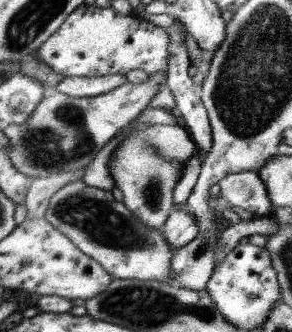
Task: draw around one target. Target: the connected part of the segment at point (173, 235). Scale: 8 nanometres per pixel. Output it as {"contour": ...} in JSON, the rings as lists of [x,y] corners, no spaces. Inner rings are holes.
{"contour":[[[174,207],[161,230],[168,244],[174,246],[174,250],[180,249],[199,234],[198,219],[185,209]]]}

